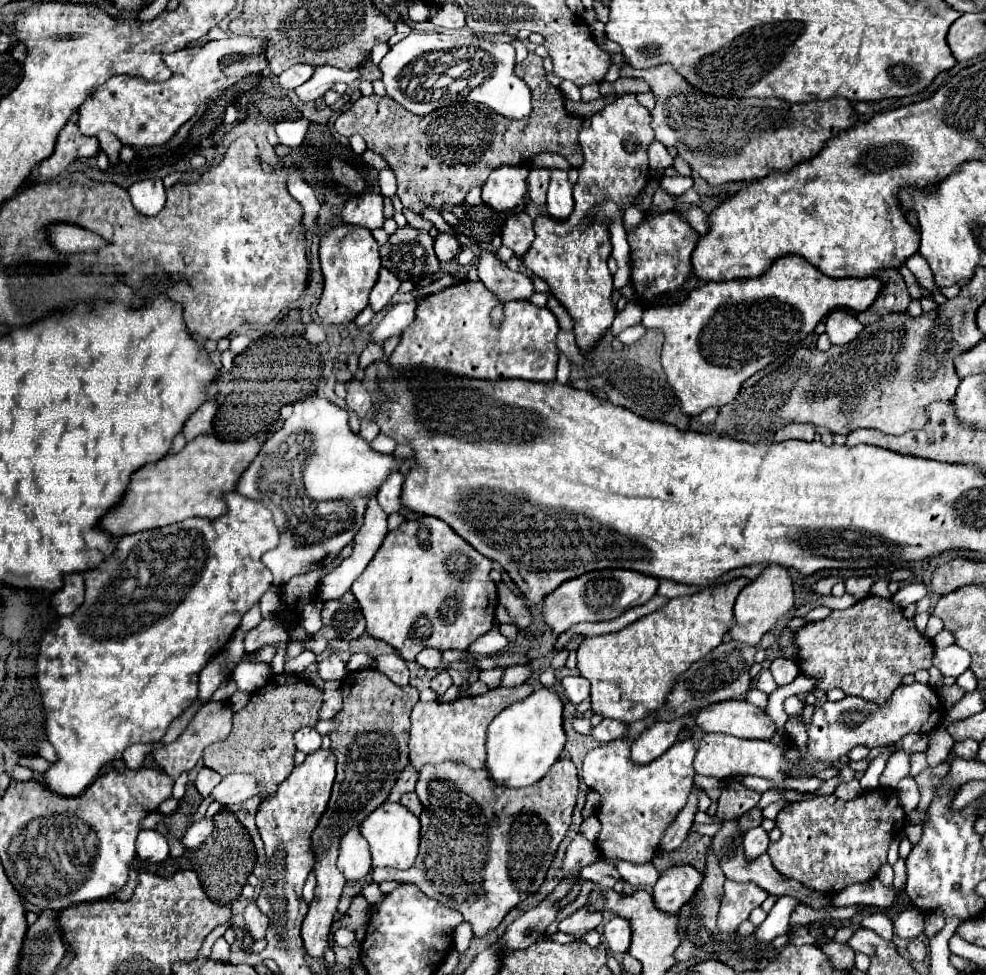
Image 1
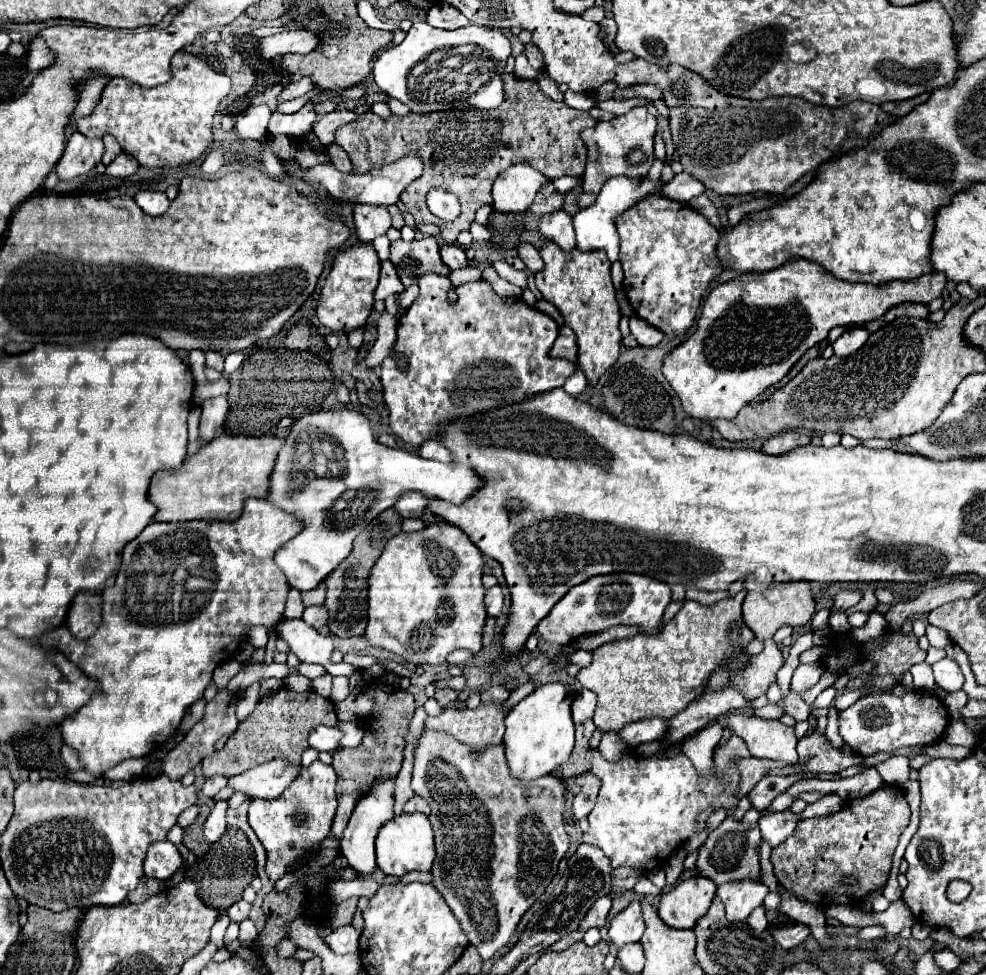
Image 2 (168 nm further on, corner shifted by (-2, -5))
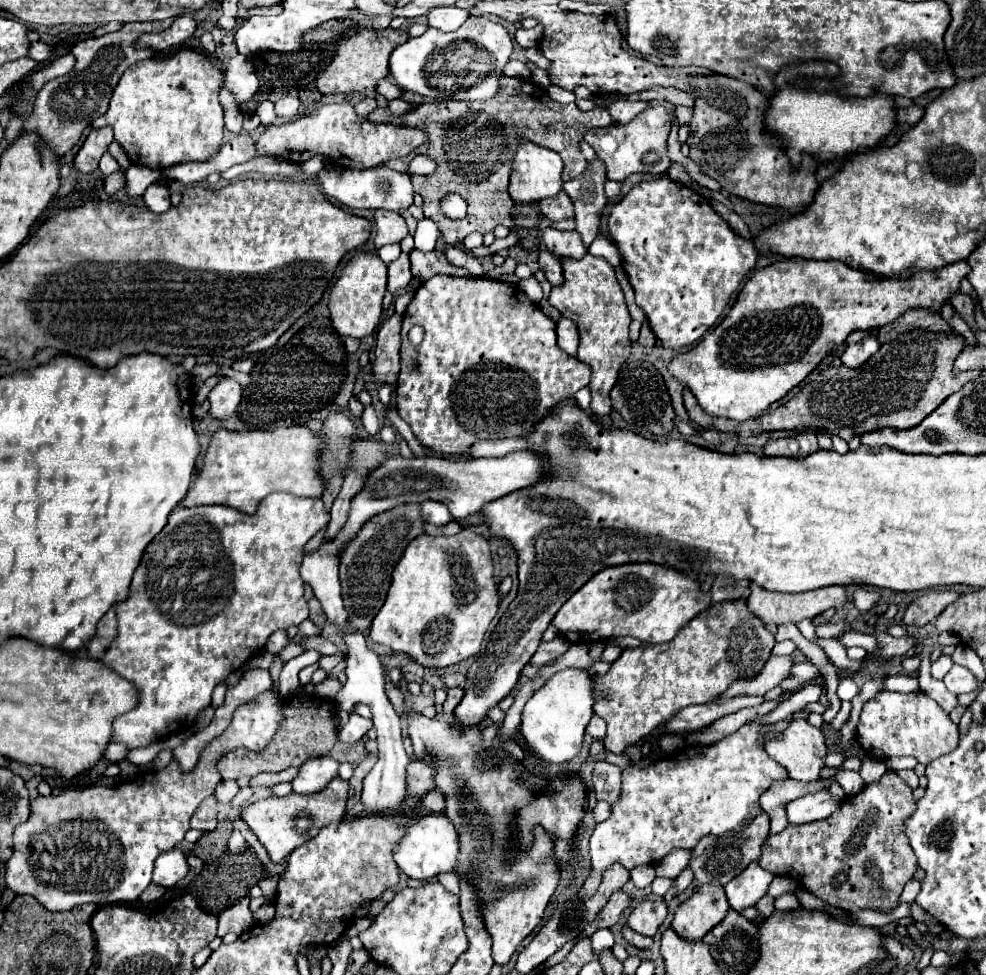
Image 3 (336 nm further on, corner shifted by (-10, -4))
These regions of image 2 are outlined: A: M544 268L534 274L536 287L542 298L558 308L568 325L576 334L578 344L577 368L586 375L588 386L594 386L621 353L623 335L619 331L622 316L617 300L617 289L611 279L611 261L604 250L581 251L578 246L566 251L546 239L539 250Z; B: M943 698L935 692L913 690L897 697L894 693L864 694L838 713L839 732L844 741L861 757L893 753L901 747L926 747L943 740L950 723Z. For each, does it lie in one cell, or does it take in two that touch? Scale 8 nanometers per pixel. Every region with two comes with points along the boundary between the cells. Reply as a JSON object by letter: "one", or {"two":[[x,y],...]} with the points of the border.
{"A":"one","B":"one"}

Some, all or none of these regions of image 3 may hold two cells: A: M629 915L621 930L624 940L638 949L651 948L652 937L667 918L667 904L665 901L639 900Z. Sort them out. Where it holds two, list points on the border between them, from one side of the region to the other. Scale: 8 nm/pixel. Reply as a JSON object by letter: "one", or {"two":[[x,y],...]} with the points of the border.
{"A":{"two":[[625,927],[627,926],[651,937]]}}

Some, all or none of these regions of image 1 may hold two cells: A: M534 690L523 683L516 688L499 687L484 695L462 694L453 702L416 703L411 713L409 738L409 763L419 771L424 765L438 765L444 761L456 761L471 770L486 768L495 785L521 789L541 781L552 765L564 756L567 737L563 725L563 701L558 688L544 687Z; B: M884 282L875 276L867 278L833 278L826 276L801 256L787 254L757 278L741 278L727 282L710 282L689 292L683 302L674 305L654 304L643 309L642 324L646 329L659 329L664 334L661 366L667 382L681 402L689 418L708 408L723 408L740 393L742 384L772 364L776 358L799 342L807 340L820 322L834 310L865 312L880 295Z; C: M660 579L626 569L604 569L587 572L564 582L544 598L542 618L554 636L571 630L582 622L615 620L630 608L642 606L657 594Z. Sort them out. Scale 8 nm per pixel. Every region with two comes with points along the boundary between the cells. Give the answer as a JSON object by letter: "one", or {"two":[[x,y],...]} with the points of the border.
{"A":{"two":[[533,689],[522,699],[506,706],[489,724],[486,730],[485,766]]},"B":"one","C":"one"}

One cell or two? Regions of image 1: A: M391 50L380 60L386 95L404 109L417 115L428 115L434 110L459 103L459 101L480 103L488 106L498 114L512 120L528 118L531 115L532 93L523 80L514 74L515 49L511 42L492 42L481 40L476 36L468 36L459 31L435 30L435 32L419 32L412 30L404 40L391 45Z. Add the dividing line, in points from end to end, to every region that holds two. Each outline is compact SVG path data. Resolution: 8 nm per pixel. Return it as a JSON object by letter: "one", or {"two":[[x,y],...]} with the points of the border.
{"A":"one"}

